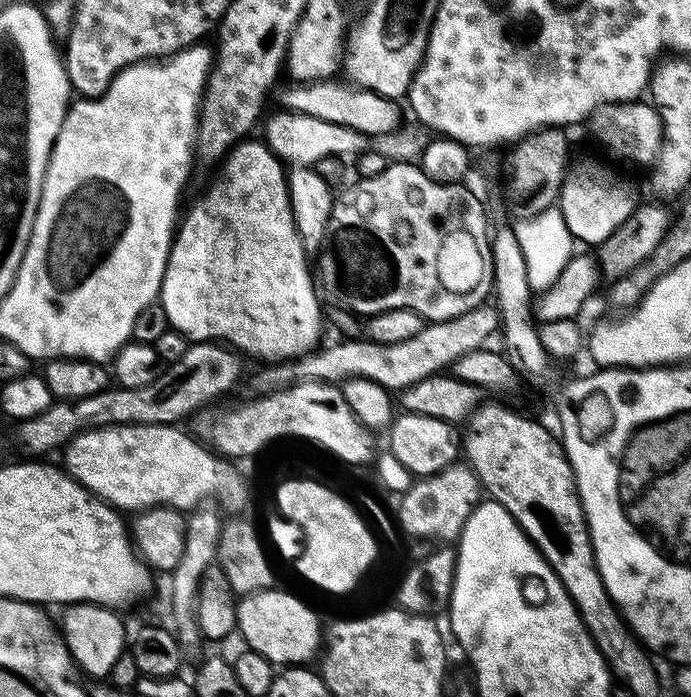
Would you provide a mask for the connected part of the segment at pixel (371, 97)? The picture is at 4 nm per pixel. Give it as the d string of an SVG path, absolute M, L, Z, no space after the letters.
M339 80L313 81L310 84L290 84L280 94L280 104L283 109L291 112L310 115L317 119L336 123L342 126L357 126L360 132L369 133L370 122L374 122L372 128L377 135L387 134L397 129L400 118L400 110L391 97L384 97L368 89L361 89L355 85Z

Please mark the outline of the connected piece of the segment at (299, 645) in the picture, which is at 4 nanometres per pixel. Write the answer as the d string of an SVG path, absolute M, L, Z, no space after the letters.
M273 586L266 592L252 592L243 597L236 606L236 626L239 635L244 635L244 640L251 651L262 654L274 666L304 666L315 661L322 648L322 624L316 617L316 612L304 600L299 600L292 592L279 592L279 587Z

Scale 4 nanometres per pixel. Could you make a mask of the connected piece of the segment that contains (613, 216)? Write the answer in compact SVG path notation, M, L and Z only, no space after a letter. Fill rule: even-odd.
M580 164L571 169L568 175L564 177L564 185L560 187L560 199L558 207L565 216L566 226L569 232L577 241L580 240L584 244L592 244L599 246L603 240L610 238L610 234L614 234L614 230L618 226L622 226L622 222L626 222L626 218L631 216L638 203L637 197L632 197L632 192L620 180L612 180L612 176L600 164Z

